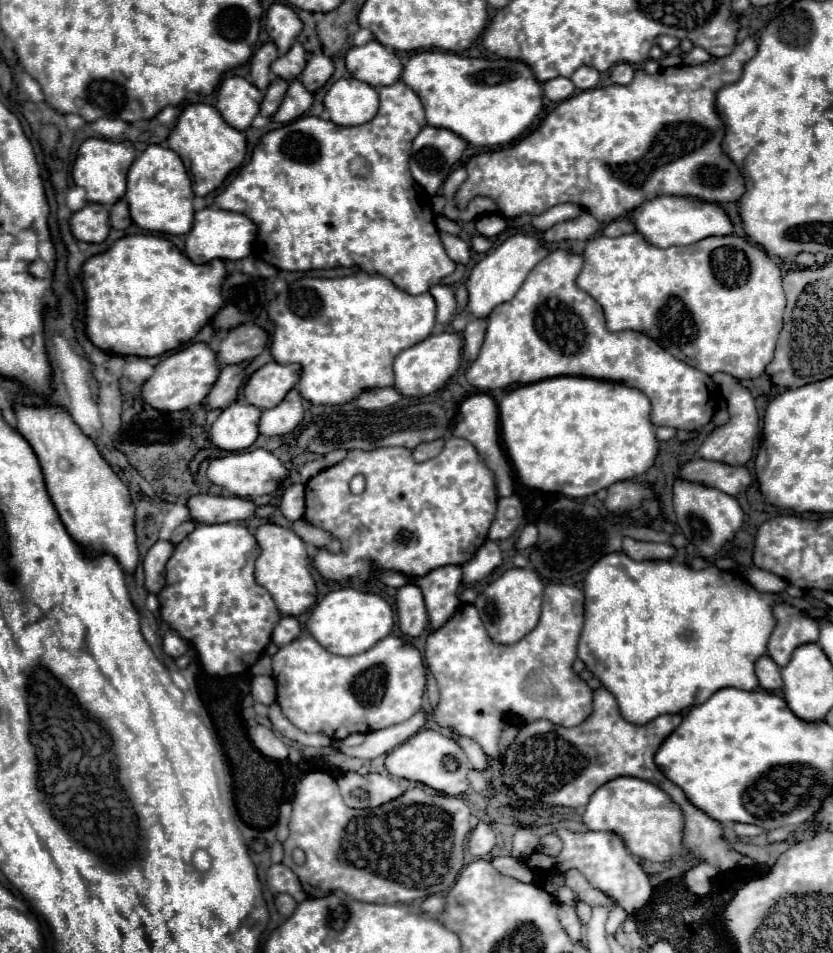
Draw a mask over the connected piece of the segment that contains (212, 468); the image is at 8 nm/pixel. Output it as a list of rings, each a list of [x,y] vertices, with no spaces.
[[[255,448],[255,450],[227,454],[223,458],[213,458],[207,468],[207,478],[213,484],[229,490],[231,494],[245,498],[245,496],[273,494],[279,488],[279,484],[287,478],[287,470],[271,452],[267,452],[263,448]]]

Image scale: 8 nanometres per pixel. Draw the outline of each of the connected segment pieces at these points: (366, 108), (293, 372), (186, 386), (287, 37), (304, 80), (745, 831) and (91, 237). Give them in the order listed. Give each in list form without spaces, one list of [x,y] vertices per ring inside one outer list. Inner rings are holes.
[[[355,78],[337,80],[323,98],[331,122],[339,126],[359,126],[369,122],[379,110],[375,88]]]
[[[269,362],[251,374],[243,388],[243,396],[251,406],[261,410],[277,406],[285,394],[299,380],[299,364],[277,364]]]
[[[191,344],[183,350],[170,353],[167,358],[163,358],[157,366],[153,376],[143,384],[141,396],[143,402],[149,404],[155,410],[161,412],[173,412],[173,410],[185,410],[189,406],[201,404],[205,396],[209,394],[211,384],[219,376],[219,364],[215,358],[215,352],[207,344]]]
[[[273,4],[265,16],[265,30],[279,48],[279,54],[285,54],[291,44],[297,40],[303,24],[297,18],[295,10],[287,4]]]
[[[317,54],[317,56],[311,56],[307,60],[307,66],[301,72],[299,80],[309,92],[315,92],[331,78],[331,74],[333,74],[331,58],[327,58],[325,54]]]
[[[735,824],[735,832],[739,838],[745,838],[745,836],[759,836],[765,830],[759,826],[753,826],[753,824]]]
[[[87,204],[69,218],[71,234],[81,242],[103,242],[109,234],[109,212],[103,204]]]

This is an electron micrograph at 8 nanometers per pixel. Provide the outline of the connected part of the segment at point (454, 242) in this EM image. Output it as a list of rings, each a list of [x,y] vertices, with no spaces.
[[[441,234],[441,240],[443,240],[443,246],[445,246],[449,258],[455,264],[467,264],[469,262],[471,252],[469,252],[467,242],[463,242],[459,236],[451,236],[451,234]]]

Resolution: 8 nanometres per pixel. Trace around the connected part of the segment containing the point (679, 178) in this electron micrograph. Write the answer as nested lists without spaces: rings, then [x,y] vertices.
[[[749,36],[745,38],[741,44],[735,46],[735,50],[729,54],[729,56],[723,56],[723,58],[717,58],[715,62],[705,62],[705,64],[699,64],[699,66],[673,66],[673,68],[663,68],[659,70],[657,74],[647,74],[645,70],[637,70],[635,72],[635,78],[631,84],[627,86],[605,86],[605,88],[593,88],[593,90],[585,90],[585,92],[579,92],[571,98],[567,98],[565,102],[561,102],[553,112],[549,112],[541,126],[531,132],[527,138],[515,142],[515,146],[509,146],[509,148],[501,148],[501,150],[495,150],[495,152],[483,152],[483,154],[477,154],[473,156],[469,162],[467,162],[467,172],[469,172],[469,178],[461,184],[461,188],[457,190],[455,194],[455,204],[457,208],[465,208],[475,196],[487,196],[491,200],[497,202],[497,212],[501,212],[501,216],[505,218],[517,218],[521,214],[543,214],[545,210],[549,210],[551,206],[557,206],[557,204],[565,204],[565,202],[571,202],[571,204],[577,204],[581,206],[585,212],[593,214],[601,224],[609,224],[611,220],[619,220],[623,216],[627,216],[633,208],[637,208],[641,202],[649,200],[649,198],[655,198],[659,194],[675,194],[675,196],[691,196],[691,198],[699,198],[699,200],[705,200],[705,202],[713,202],[713,204],[727,204],[727,202],[737,202],[739,196],[745,192],[743,188],[743,178],[739,176],[737,168],[733,166],[733,162],[721,152],[721,140],[725,136],[725,126],[721,122],[721,118],[717,116],[715,112],[715,94],[721,86],[725,84],[731,84],[731,82],[737,82],[743,74],[743,64],[747,60],[753,58],[753,54],[757,52],[757,42]]]

